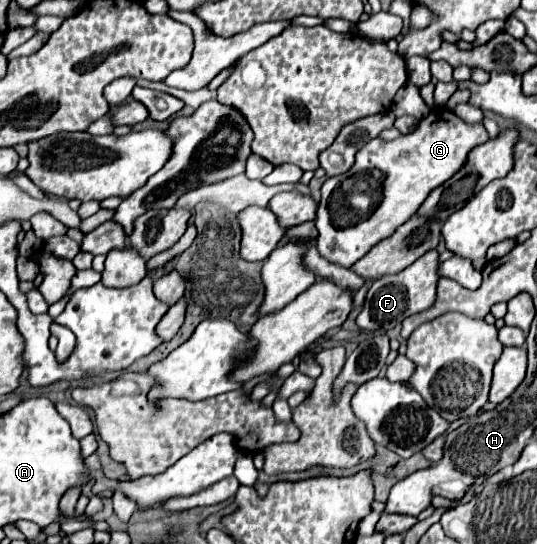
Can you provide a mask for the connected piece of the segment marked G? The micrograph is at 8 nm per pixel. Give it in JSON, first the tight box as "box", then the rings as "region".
{"box":[316,107,486,267],"region":[[[434,107],[414,131],[394,141],[382,141],[380,137],[368,141],[350,171],[330,177],[322,185],[322,199],[316,211],[318,253],[330,263],[352,267],[376,243],[406,223],[428,193],[448,181],[464,165],[468,153],[486,141],[484,125],[468,125],[448,107]]]}

